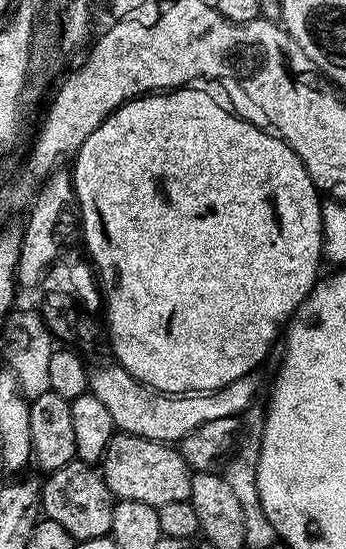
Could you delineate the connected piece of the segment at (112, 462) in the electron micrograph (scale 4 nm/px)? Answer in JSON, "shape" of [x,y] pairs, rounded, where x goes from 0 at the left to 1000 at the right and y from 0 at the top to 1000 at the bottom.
{"shape":[[[338,787],[324,792],[295,836],[301,880],[347,914],[410,911],[454,925],[506,914],[540,914],[555,903],[558,854],[538,845],[506,811]]]}

